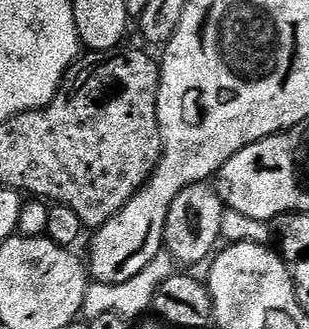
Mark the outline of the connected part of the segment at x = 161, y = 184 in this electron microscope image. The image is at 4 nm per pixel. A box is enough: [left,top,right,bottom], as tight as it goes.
[87,157,189,285]

